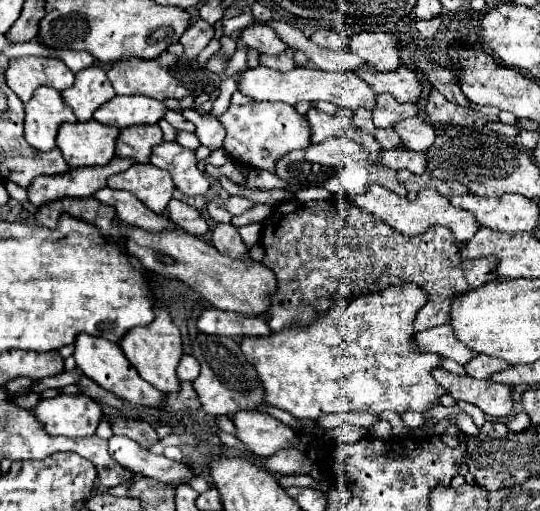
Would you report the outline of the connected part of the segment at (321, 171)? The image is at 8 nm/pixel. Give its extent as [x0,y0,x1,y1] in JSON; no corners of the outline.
[277,136,407,196]

